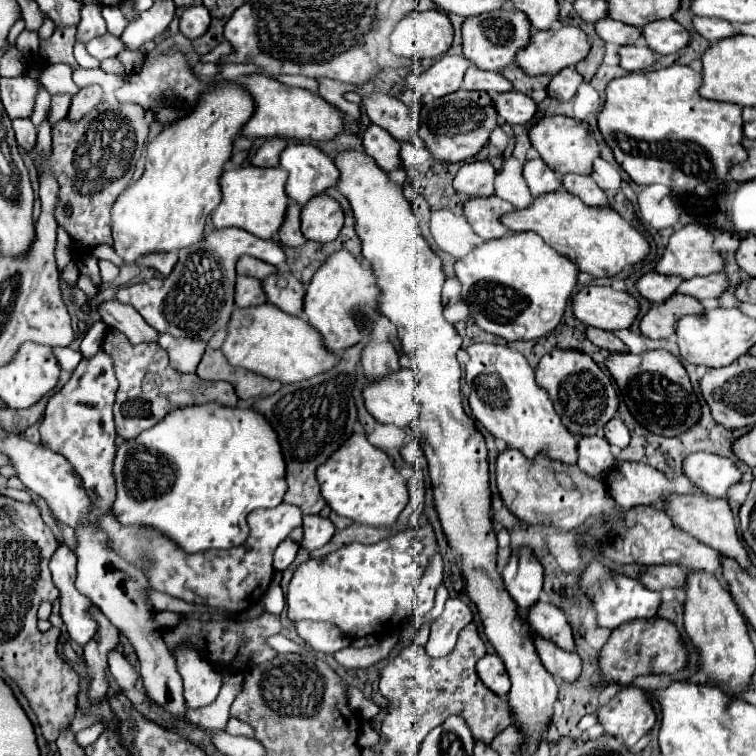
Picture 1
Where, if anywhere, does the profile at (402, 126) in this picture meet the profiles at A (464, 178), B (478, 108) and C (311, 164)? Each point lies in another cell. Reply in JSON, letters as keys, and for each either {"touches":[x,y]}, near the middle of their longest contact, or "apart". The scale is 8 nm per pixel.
{"A":"apart","B":{"touches":[421,139]},"C":"apart"}

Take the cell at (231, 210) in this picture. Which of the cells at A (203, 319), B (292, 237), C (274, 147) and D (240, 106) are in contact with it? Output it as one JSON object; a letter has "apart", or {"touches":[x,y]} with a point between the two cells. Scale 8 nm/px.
{"A":{"touches":[246,231]},"B":{"touches":[283,221]},"C":{"touches":[264,166]},"D":{"touches":[220,191]}}

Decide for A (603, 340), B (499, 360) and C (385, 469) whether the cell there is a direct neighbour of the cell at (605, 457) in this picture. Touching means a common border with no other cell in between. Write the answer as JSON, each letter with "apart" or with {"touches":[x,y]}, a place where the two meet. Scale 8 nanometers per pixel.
{"A":"apart","B":{"touches":[576,450]},"C":"apart"}

